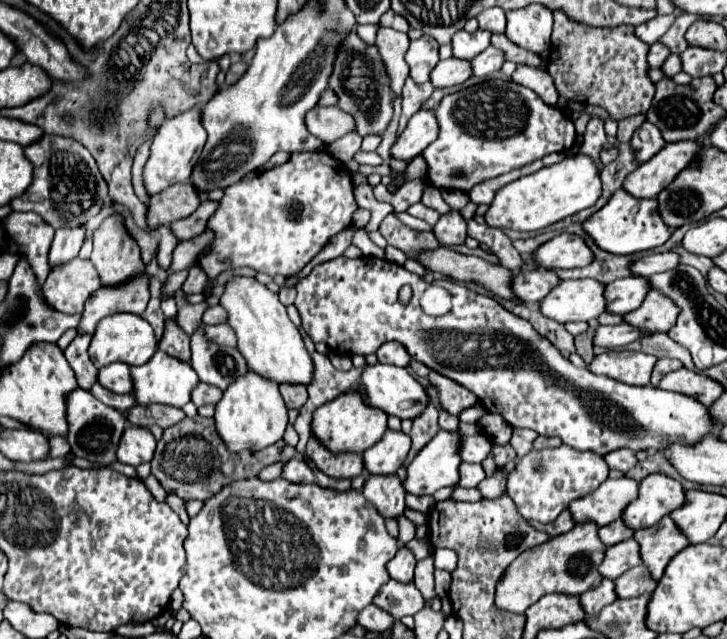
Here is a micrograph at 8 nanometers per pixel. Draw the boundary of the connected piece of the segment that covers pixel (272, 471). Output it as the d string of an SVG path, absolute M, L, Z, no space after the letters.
M274 463L274 465L268 465L268 467L264 467L264 469L258 473L258 477L260 477L260 479L264 479L264 481L278 479L278 477L280 477L280 473L282 473L282 467L284 467L284 463Z

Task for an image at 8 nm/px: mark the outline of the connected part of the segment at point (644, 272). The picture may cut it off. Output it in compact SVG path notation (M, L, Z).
M666 251L666 253L654 253L654 255L646 255L638 261L634 261L632 265L632 273L640 275L640 277L652 277L654 273L660 271L668 271L680 265L680 255L676 251Z

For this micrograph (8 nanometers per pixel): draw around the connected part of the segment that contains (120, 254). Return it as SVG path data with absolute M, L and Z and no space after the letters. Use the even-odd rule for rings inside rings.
M120 213L106 217L94 231L94 251L90 261L96 267L102 285L122 283L144 269L140 247L128 233Z

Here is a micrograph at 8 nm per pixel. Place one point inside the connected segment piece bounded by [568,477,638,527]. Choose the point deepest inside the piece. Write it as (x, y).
(604, 505)

